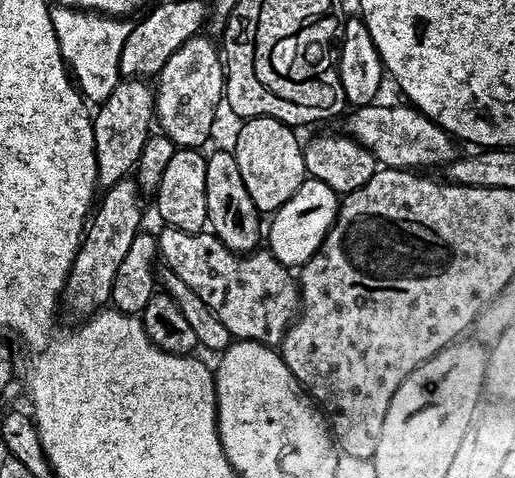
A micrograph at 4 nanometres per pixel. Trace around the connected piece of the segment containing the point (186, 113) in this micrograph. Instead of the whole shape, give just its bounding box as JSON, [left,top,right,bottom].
[154,35,226,149]

